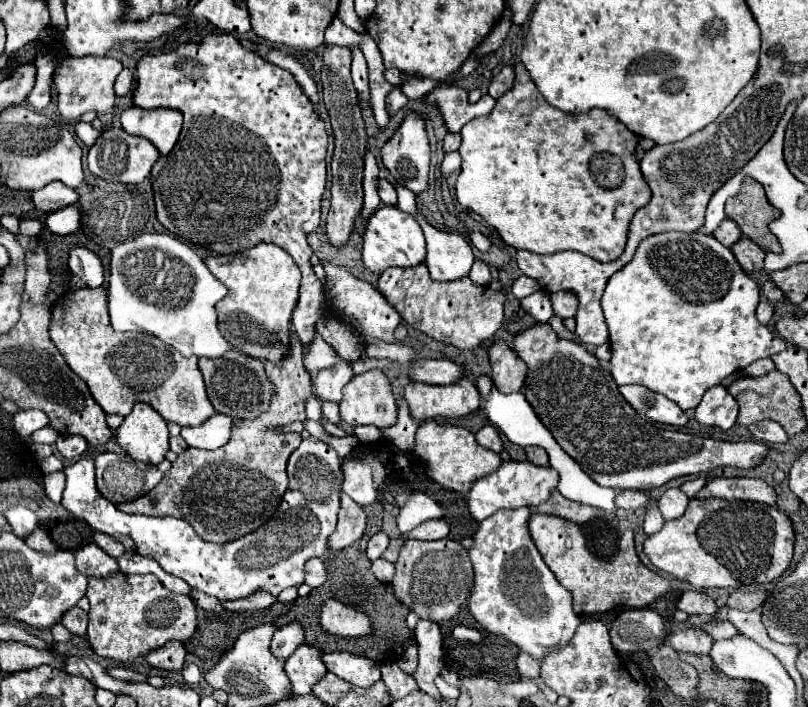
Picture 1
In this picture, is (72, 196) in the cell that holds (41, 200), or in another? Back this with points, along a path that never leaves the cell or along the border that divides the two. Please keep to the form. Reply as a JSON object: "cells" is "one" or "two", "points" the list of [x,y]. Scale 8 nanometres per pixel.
{"cells":"one","points":[[55,195]]}

